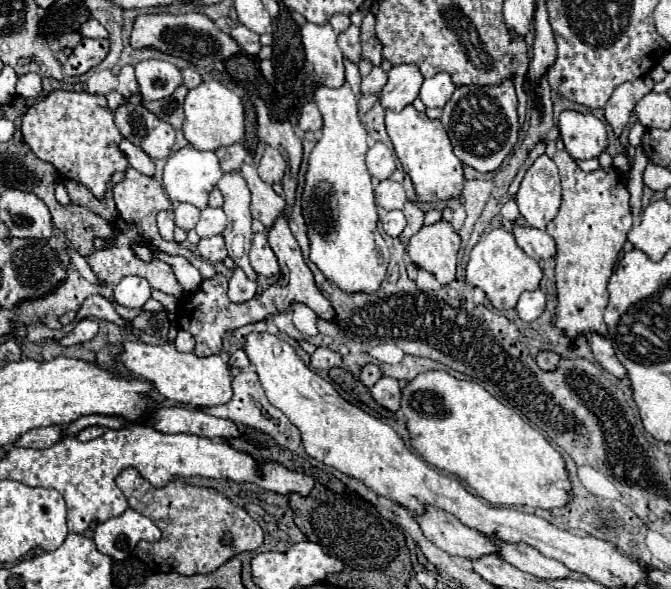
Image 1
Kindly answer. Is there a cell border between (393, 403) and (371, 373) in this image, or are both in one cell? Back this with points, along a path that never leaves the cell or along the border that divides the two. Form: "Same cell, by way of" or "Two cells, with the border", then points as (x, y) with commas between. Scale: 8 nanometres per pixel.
Two cells, with the border (370, 389), (372, 386), (374, 386), (374, 384), (376, 384), (376, 382), (378, 382), (378, 380), (380, 380), (380, 378), (383, 378), (383, 376)

